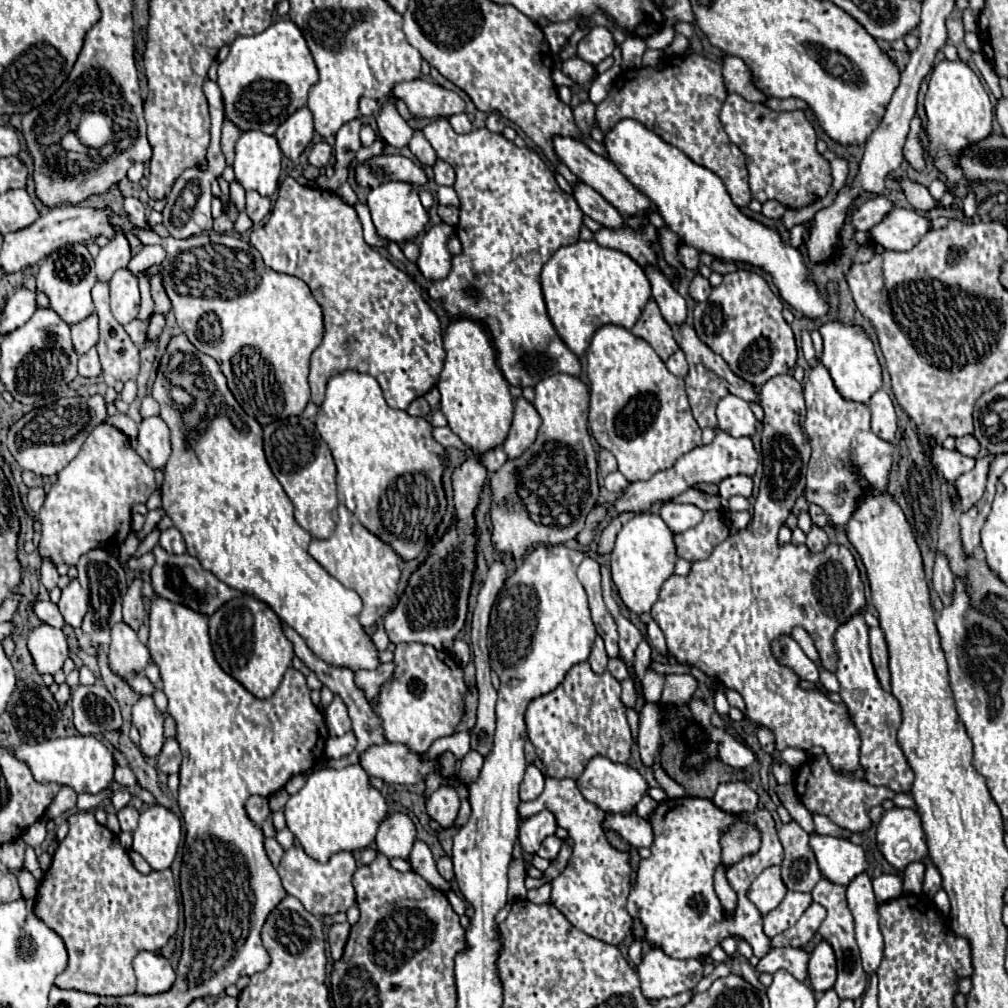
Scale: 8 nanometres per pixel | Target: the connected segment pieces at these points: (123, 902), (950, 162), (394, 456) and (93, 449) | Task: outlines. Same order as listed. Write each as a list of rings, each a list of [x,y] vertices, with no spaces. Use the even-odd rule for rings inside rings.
[[[77,812],[73,816],[67,818],[69,822],[69,832],[65,836],[63,842],[59,842],[55,854],[53,854],[53,862],[49,866],[49,870],[45,872],[43,880],[41,880],[41,886],[39,886],[39,892],[37,892],[37,898],[35,898],[35,914],[51,928],[55,930],[61,940],[65,942],[67,946],[67,954],[69,954],[69,964],[67,968],[55,978],[55,986],[59,988],[67,988],[67,990],[81,990],[81,992],[89,992],[89,994],[97,994],[97,996],[127,996],[127,994],[133,994],[135,992],[135,972],[133,972],[133,958],[137,956],[137,952],[153,952],[157,954],[167,942],[169,938],[177,932],[177,924],[179,924],[179,902],[177,902],[177,892],[175,892],[175,880],[173,880],[173,874],[171,870],[151,870],[149,874],[141,874],[129,854],[125,852],[125,848],[119,844],[119,838],[103,824],[95,822],[95,816],[93,812]]]
[[[941,60],[929,74],[929,90],[925,96],[927,112],[927,152],[933,164],[947,176],[951,186],[963,178],[957,156],[959,152],[991,134],[993,104],[977,74],[961,60]]]
[[[347,370],[329,380],[327,396],[317,414],[315,426],[337,464],[339,500],[369,532],[387,542],[401,556],[401,560],[415,560],[419,554],[427,552],[447,508],[441,482],[447,466],[447,454],[445,448],[433,438],[433,426],[425,418],[413,418],[405,410],[389,408],[379,382],[373,376],[359,374],[355,370]]]
[[[109,422],[99,424],[87,436],[81,452],[57,474],[57,480],[47,492],[45,504],[37,514],[39,522],[43,524],[41,540],[37,546],[41,558],[49,558],[55,566],[59,564],[73,566],[83,554],[87,554],[93,548],[101,548],[101,550],[119,548],[121,542],[131,532],[131,506],[135,502],[147,502],[147,498],[153,492],[155,492],[155,474],[131,448],[129,438]]]

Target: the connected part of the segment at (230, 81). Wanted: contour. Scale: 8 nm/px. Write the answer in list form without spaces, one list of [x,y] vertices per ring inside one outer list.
[[[277,20],[257,36],[237,38],[217,70],[225,120],[233,122],[241,132],[261,130],[263,134],[275,134],[287,120],[285,116],[307,106],[307,92],[317,80],[317,68],[307,42],[291,20]]]

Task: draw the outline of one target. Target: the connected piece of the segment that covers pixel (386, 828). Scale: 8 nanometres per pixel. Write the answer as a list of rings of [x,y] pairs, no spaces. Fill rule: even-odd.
[[[403,812],[387,816],[379,824],[375,838],[377,850],[381,854],[385,854],[387,858],[403,858],[403,860],[409,860],[415,840],[417,840],[417,828],[413,820]]]

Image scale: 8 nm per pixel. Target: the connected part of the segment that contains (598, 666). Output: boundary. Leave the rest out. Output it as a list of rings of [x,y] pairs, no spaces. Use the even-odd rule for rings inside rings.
[[[597,636],[595,638],[595,644],[593,644],[593,650],[591,650],[591,656],[589,656],[589,664],[591,664],[591,670],[595,674],[603,674],[607,670],[607,652],[605,652],[605,646],[603,646],[603,640]]]

